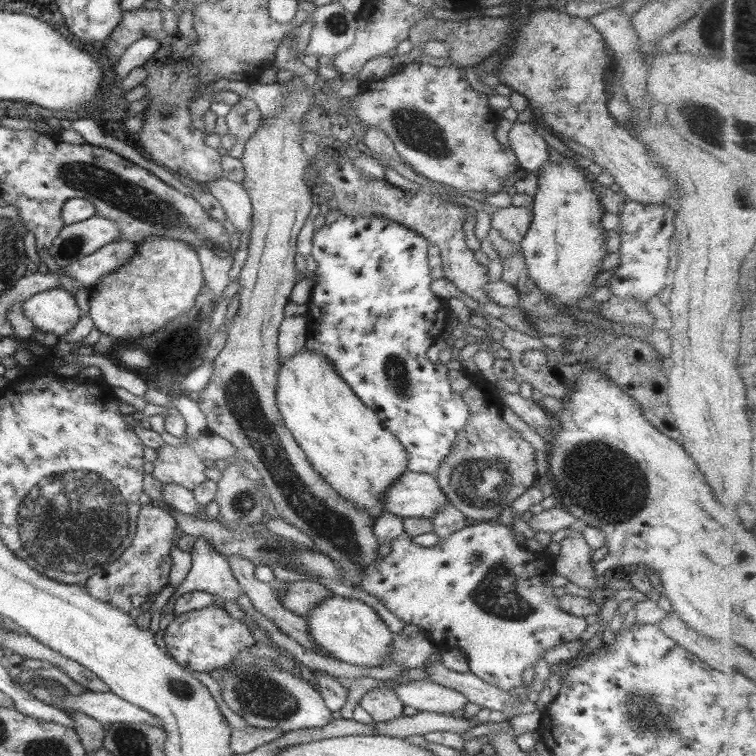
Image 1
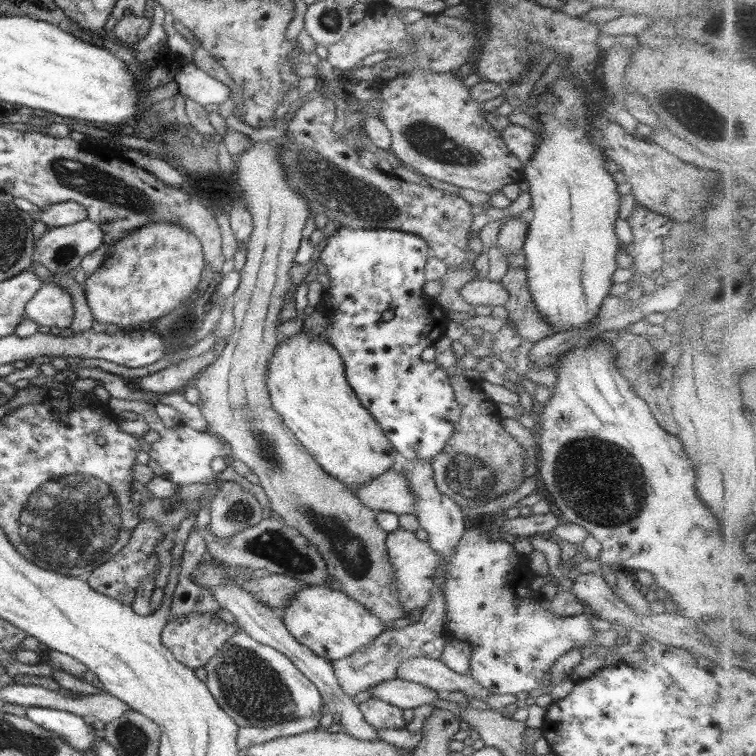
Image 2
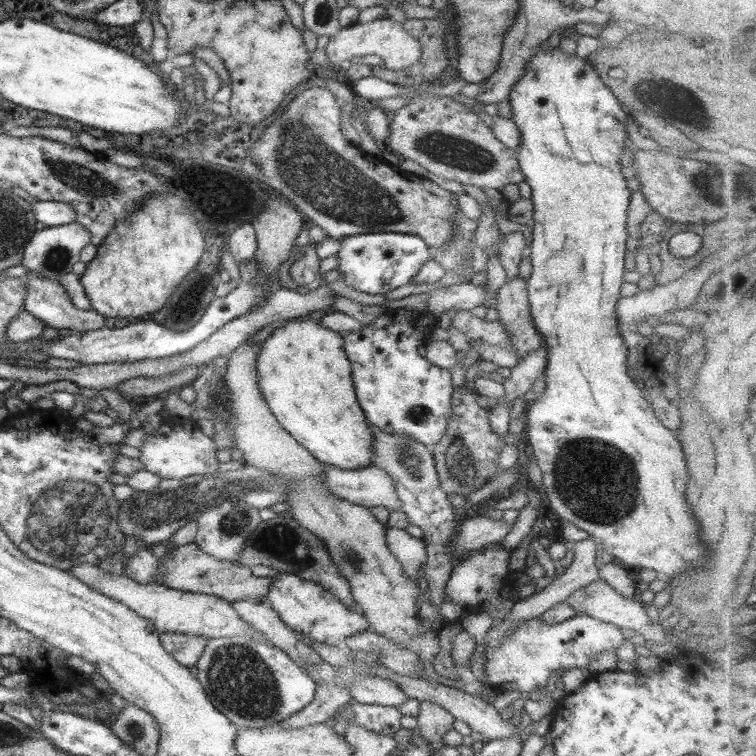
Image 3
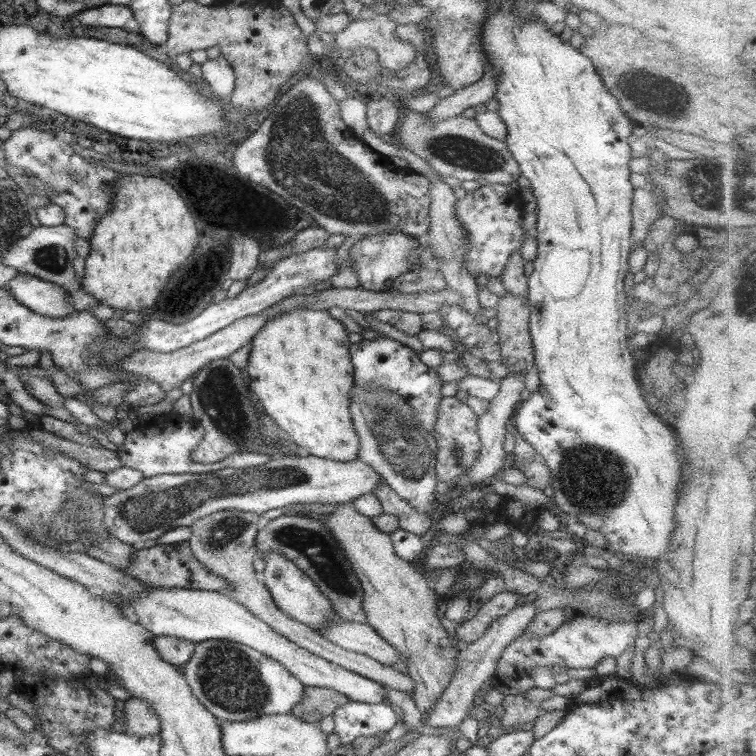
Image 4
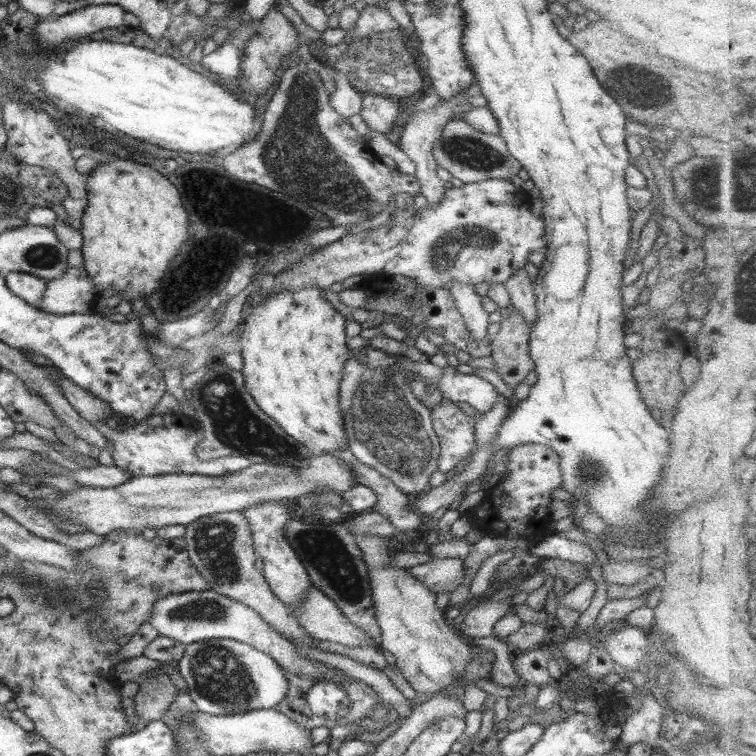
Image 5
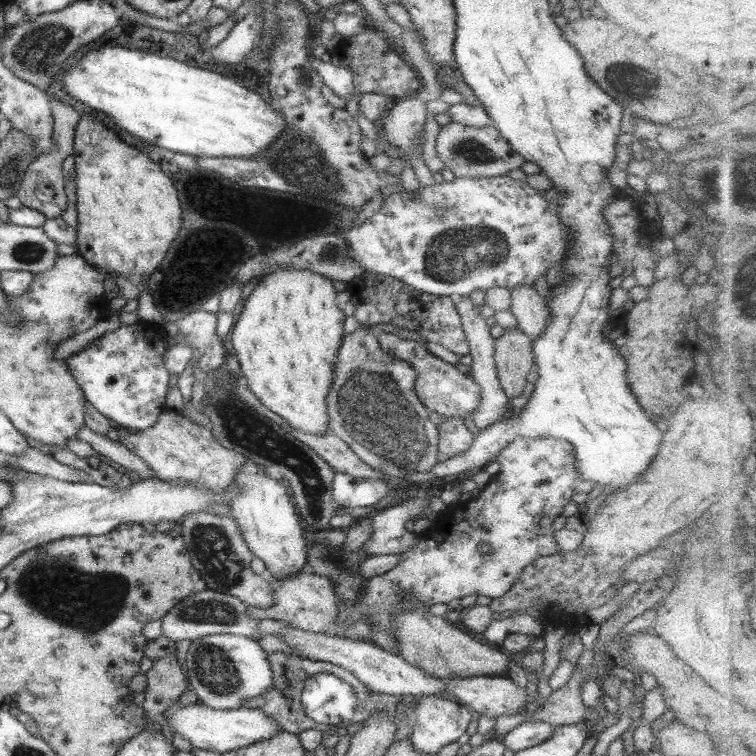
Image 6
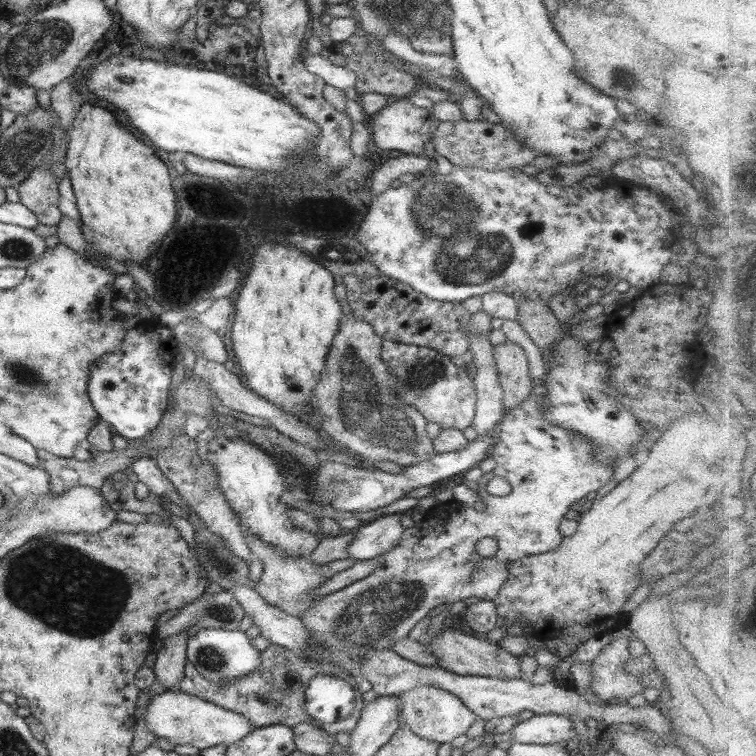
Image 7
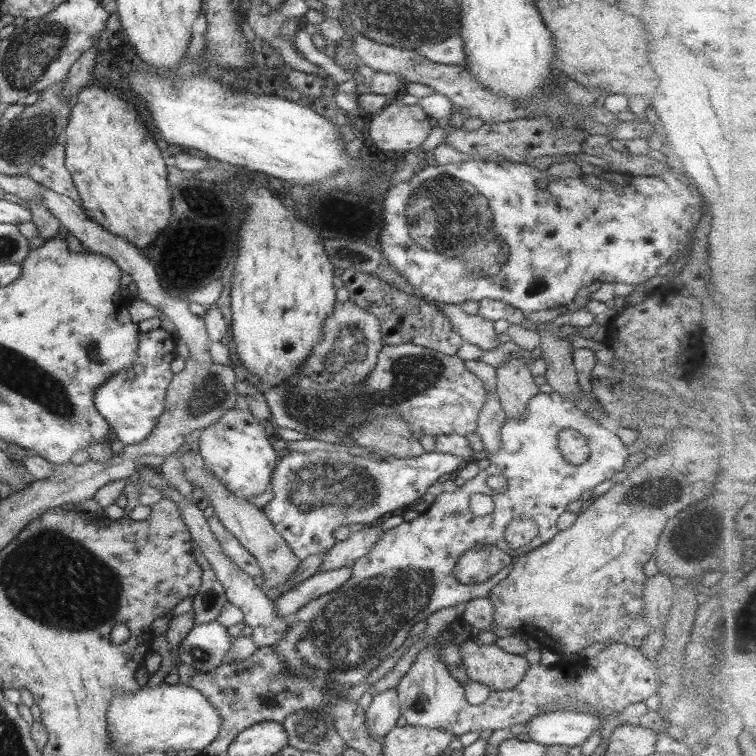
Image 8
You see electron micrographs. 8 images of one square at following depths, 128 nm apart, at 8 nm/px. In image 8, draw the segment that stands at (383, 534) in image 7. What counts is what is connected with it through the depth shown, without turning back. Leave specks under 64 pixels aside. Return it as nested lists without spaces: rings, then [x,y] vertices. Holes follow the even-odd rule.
[[[381,525],[365,526],[362,531],[351,533],[346,540],[335,542],[324,557],[321,570],[346,567],[347,564],[352,564],[353,561],[362,558],[372,549],[372,545],[378,541],[384,531],[386,530],[383,530]]]

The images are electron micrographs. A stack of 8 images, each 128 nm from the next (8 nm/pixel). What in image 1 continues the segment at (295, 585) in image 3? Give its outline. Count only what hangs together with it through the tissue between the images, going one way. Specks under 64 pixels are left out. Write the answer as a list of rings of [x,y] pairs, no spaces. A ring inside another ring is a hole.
[[[332,595],[310,609],[304,618],[312,641],[315,641],[326,655],[338,661],[369,668],[392,663],[389,662],[389,654],[394,634],[381,620],[377,610],[363,601]]]

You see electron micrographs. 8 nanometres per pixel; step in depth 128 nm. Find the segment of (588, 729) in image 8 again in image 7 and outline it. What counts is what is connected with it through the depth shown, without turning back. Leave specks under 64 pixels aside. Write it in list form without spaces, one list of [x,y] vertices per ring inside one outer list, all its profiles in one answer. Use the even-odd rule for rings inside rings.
[[[535,715],[527,720],[519,722],[510,731],[513,735],[511,742],[520,744],[558,744],[562,740],[571,742],[576,739],[576,731],[572,719],[564,715]]]

